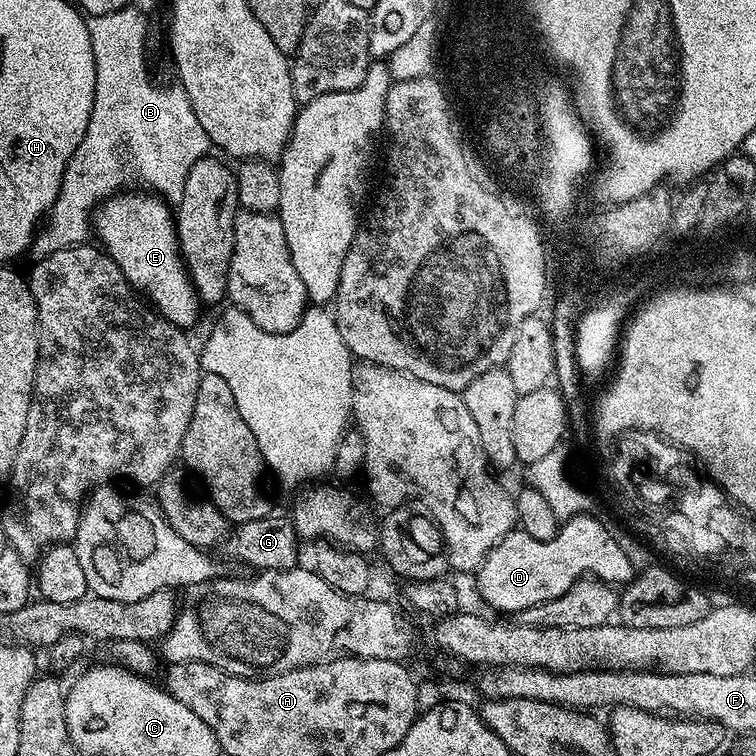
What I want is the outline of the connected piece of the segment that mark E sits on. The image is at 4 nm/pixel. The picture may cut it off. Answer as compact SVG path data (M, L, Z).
M147 190L133 192L136 192L133 196L124 196L128 194L110 196L98 205L91 222L94 236L101 240L99 243L103 251L108 253L111 260L118 266L118 270L122 270L126 282L130 282L130 286L135 288L155 311L166 317L174 326L185 330L191 329L191 324L200 316L202 302L188 278L184 259L180 257L180 243L176 237L173 209L161 197Z

